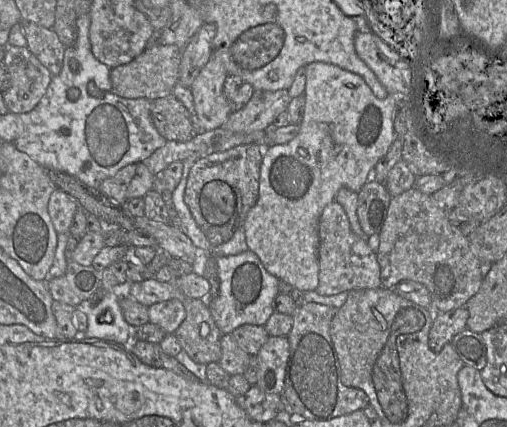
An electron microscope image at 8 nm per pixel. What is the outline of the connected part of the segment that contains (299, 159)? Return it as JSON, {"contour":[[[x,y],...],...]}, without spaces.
{"contour":[[[313,62],[306,65],[305,110],[298,135],[286,144],[263,147],[259,197],[243,223],[246,244],[268,273],[302,292],[318,286],[319,220],[323,209],[335,200],[341,188],[359,193],[372,177],[377,162],[396,139],[394,96],[378,99],[364,79],[336,65]]]}

